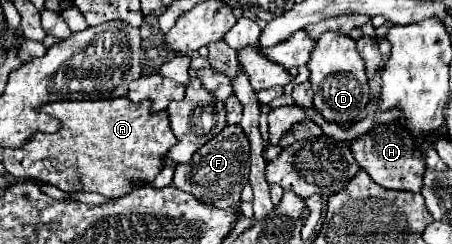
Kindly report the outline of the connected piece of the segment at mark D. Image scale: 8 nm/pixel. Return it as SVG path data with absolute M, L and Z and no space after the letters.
M326 32L318 38L318 44L308 62L310 82L314 90L314 108L322 114L322 118L330 124L356 124L360 122L370 106L370 88L366 78L364 60L356 50L356 40L346 34Z

